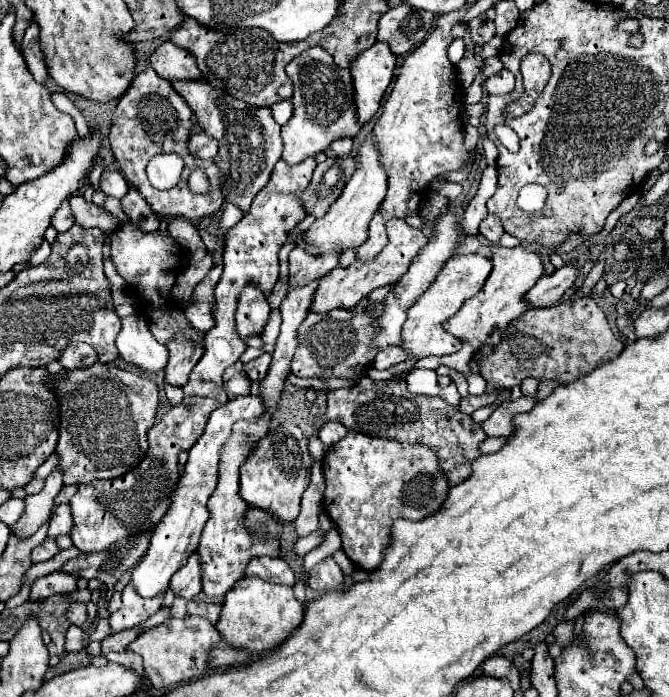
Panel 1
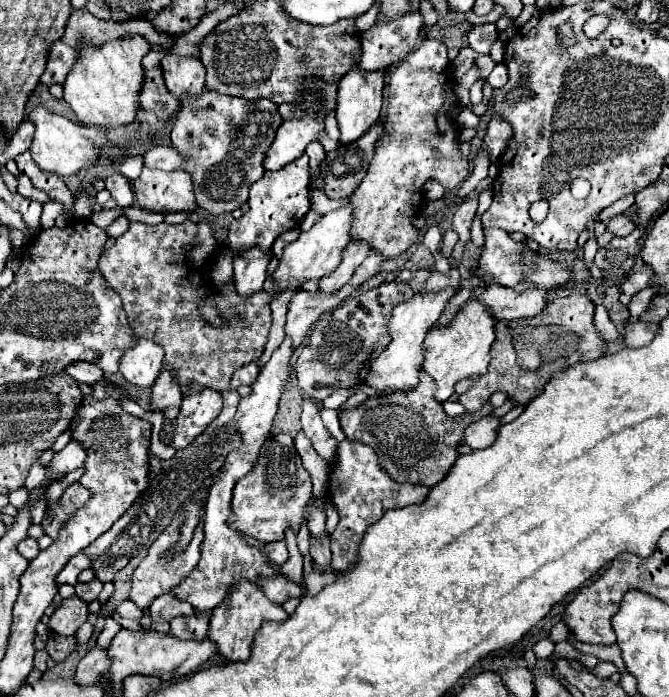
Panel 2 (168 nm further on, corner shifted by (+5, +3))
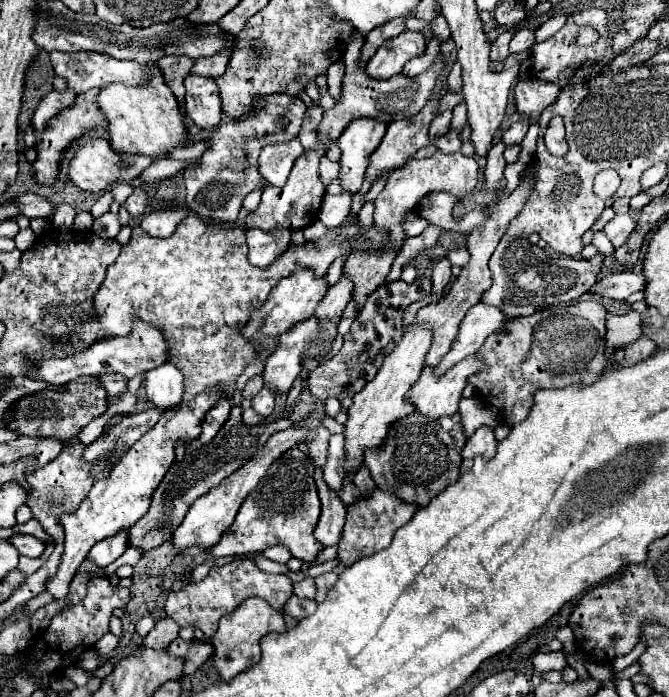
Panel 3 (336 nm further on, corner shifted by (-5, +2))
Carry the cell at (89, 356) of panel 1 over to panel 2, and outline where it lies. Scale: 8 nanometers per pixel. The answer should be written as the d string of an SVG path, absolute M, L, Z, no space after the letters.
M74 361L64 369L64 373L74 377L78 383L86 383L86 385L92 385L94 381L104 377L102 369L98 369L94 363L88 363L88 361Z

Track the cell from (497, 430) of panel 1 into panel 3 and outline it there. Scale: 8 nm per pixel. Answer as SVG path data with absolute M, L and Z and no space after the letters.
M488 426L478 428L466 442L464 450L462 450L462 458L474 458L474 456L484 456L486 460L490 460L496 454L496 438L494 438L494 430Z

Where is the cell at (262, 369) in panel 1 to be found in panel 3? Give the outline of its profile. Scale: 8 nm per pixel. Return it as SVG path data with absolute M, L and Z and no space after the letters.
M256 376L256 378L252 378L252 380L248 380L248 384L246 384L246 388L244 388L244 392L242 392L242 396L244 398L248 398L248 400L252 400L260 390L262 390L262 376Z

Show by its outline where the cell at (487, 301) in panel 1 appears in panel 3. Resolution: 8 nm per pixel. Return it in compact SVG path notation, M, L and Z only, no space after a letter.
M478 354L464 358L442 376L434 376L432 368L424 368L420 380L408 390L408 402L416 406L416 412L426 414L430 420L452 416L458 412L458 402L468 384L468 376L476 370L484 370L484 362L480 362Z

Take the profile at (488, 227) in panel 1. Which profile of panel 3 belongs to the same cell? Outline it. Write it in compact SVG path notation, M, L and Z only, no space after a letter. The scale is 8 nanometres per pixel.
M506 234L490 258L492 286L488 294L482 294L482 302L500 308L510 318L530 316L546 306L572 302L586 294L588 288L596 282L602 262L604 254L596 254L590 260L568 256L550 258L540 246L530 244L526 238L512 238Z

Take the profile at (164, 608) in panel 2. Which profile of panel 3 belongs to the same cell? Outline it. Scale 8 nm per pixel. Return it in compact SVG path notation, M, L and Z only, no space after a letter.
M164 618L164 620L158 622L158 624L154 626L154 630L144 638L142 648L164 650L164 648L168 648L168 644L170 644L172 640L178 638L178 630L180 630L180 628L176 626L176 622L172 622L170 618Z

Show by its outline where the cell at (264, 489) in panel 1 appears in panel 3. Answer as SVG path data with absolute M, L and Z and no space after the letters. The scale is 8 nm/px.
M292 448L286 454L282 454L270 466L268 474L260 480L258 488L252 494L248 494L248 498L240 506L236 520L222 534L220 542L216 546L210 546L208 552L214 558L220 558L262 552L270 546L284 546L298 560L314 564L318 552L324 546L314 538L314 528L320 518L320 500L312 476L314 464L302 450Z

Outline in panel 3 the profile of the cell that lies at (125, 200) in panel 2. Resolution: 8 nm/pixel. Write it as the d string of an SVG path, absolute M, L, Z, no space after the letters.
M134 188L132 196L124 202L124 206L126 206L126 210L130 212L130 216L142 216L144 210L146 210L146 206L148 206L148 196L146 196L146 192L144 192L142 188Z

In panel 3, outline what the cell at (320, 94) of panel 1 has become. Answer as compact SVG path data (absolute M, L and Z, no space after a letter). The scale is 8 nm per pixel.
M298 138L284 144L274 144L270 148L262 148L258 158L258 172L264 178L266 184L272 186L284 186L288 180L288 174L294 166L294 160L304 152Z

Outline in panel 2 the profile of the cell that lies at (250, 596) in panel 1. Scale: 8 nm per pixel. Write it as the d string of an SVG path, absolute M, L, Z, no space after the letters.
M238 581L232 585L224 603L212 611L208 637L218 645L218 653L228 661L246 661L252 651L252 641L256 631L264 621L286 621L288 613L282 605L268 601L264 591L252 581Z

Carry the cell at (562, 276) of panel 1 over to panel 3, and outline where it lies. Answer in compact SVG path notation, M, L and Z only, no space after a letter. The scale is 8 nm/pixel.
M482 302L474 304L468 310L468 314L464 316L464 320L458 328L458 336L452 342L448 354L434 368L434 374L444 374L454 364L464 360L468 354L476 354L480 350L480 346L484 344L484 340L492 332L500 330L500 326L504 326L504 322L506 322L506 316L500 310L496 310L494 306L488 306Z

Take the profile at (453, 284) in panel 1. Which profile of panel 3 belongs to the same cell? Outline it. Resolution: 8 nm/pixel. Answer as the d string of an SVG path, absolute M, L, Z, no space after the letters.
M414 326L410 332L404 332L404 338L398 342L392 354L384 358L382 368L370 380L358 394L352 398L352 406L348 408L348 420L344 424L344 474L352 474L358 468L364 466L364 452L366 450L378 450L384 446L384 440L388 436L390 426L412 414L414 406L406 402L406 392L412 388L412 384L420 378L422 366L424 366L424 354L430 346L430 330L428 326Z

